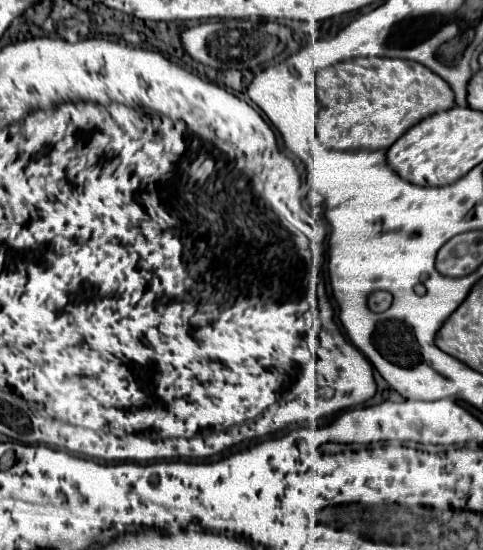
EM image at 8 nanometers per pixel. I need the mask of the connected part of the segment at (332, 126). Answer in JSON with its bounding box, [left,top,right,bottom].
[316,57,454,149]

